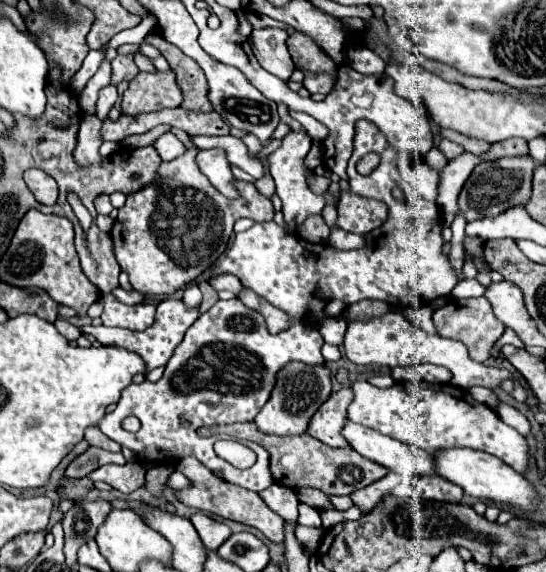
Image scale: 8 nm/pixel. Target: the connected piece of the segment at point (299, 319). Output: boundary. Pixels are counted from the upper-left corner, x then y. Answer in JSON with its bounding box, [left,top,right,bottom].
[99,121,459,491]

